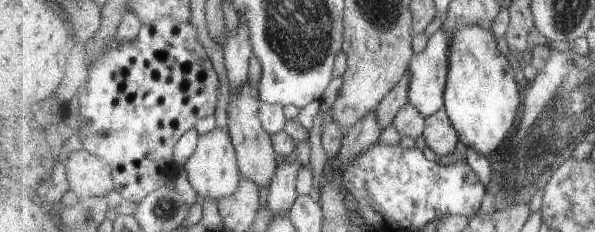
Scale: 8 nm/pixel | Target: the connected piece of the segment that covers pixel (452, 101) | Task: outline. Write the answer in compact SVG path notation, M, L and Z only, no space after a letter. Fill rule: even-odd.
M471 23L455 33L455 37L451 39L450 75L446 91L446 108L462 142L488 159L491 159L495 151L499 151L499 147L515 129L523 103L521 88L525 86L525 82L517 81L516 67L513 67L513 63L501 53L497 38L492 29L479 23Z

